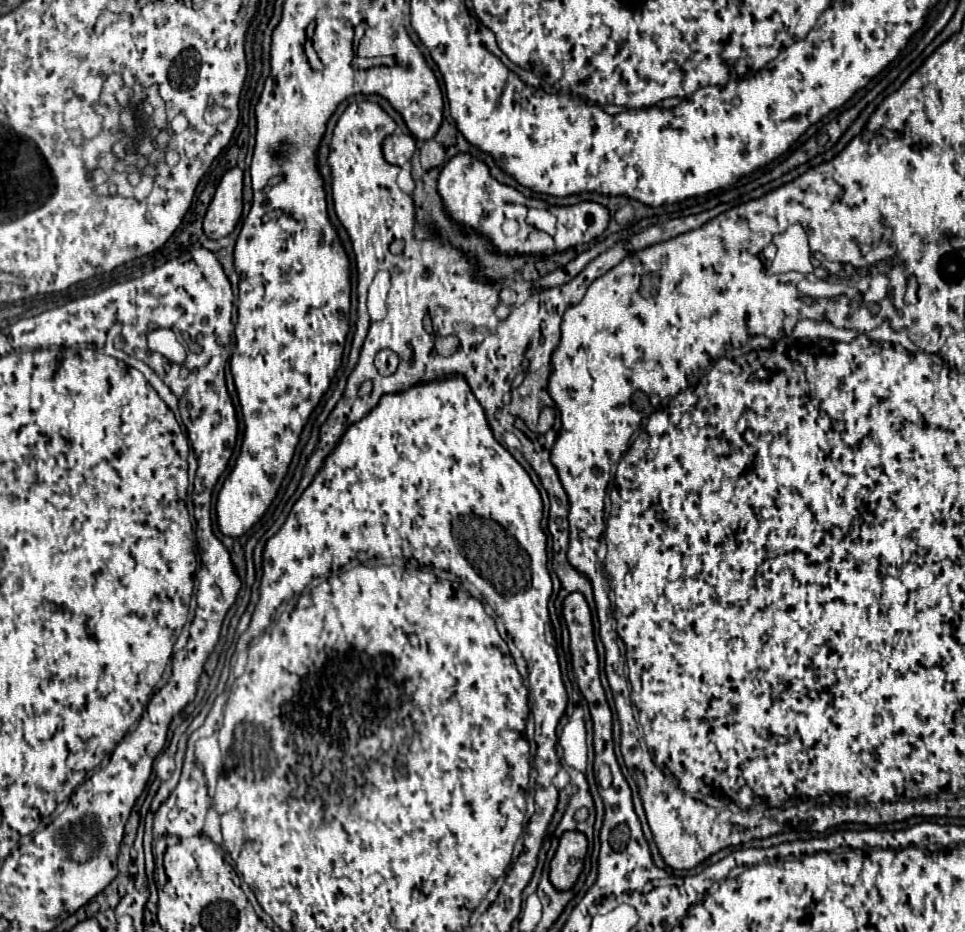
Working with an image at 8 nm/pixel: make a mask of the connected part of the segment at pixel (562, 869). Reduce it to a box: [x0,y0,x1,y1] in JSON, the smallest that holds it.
[550,831,586,891]

